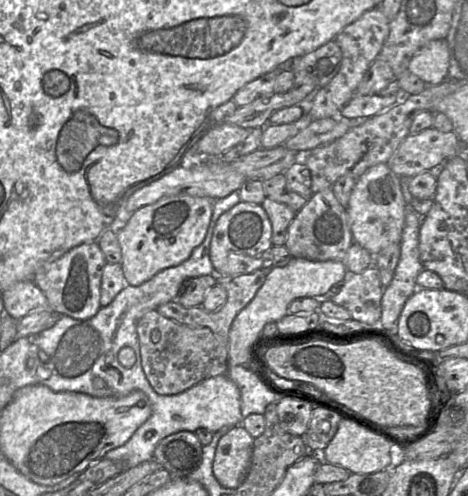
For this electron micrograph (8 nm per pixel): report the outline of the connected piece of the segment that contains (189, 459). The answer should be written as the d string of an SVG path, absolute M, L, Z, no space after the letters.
M179 431L157 444L153 458L173 478L184 478L200 465L202 447L195 432Z

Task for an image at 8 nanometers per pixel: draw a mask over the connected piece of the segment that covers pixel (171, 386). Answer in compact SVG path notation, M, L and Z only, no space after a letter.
M151 310L137 322L137 335L142 369L151 387L161 395L179 394L205 379L223 375L228 370L228 340L223 340L209 328L194 328L180 324Z

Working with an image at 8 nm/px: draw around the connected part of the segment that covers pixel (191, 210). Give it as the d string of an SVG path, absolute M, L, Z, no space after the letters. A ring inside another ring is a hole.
M175 195L138 209L124 226L117 229L121 248L121 268L126 285L138 287L163 269L189 258L207 233L214 200L208 197Z

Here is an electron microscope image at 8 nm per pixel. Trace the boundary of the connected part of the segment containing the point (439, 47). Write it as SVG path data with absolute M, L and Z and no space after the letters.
M432 40L411 58L408 72L421 78L427 85L438 85L448 78L449 59L447 40Z

